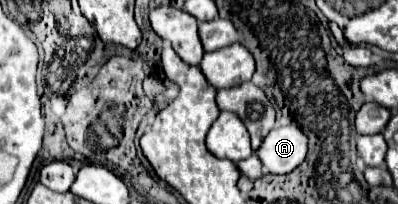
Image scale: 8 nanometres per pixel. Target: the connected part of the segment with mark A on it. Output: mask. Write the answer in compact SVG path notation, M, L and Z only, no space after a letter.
M297 124L273 128L263 138L257 154L271 174L287 174L305 160L307 136Z

